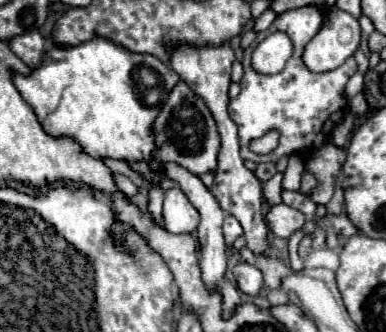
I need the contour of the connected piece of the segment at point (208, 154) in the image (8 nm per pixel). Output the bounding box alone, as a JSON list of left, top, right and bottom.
[153,82,219,176]

